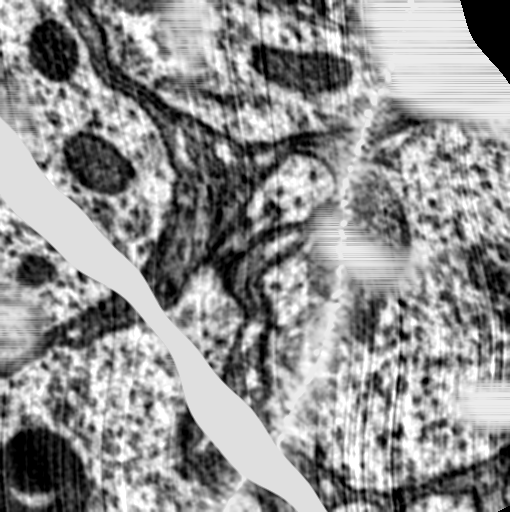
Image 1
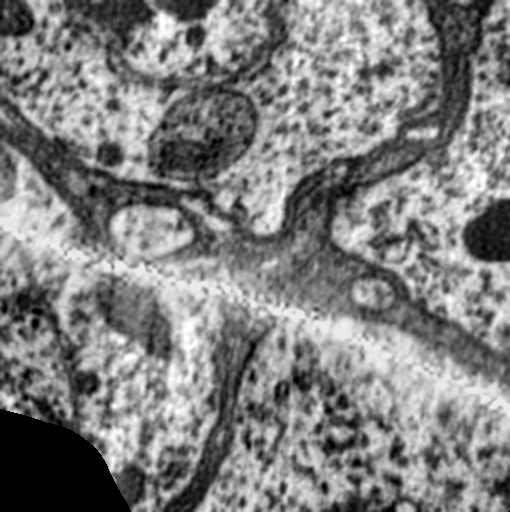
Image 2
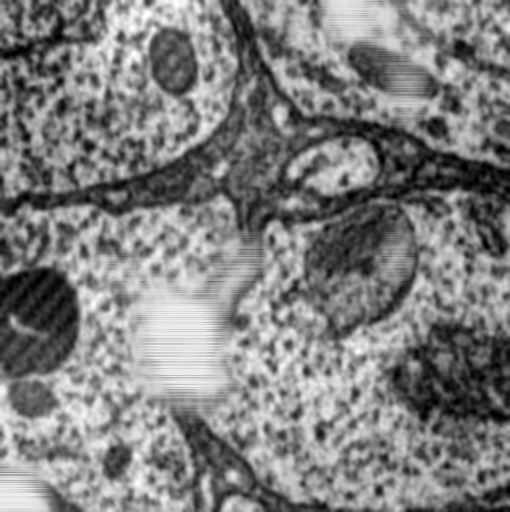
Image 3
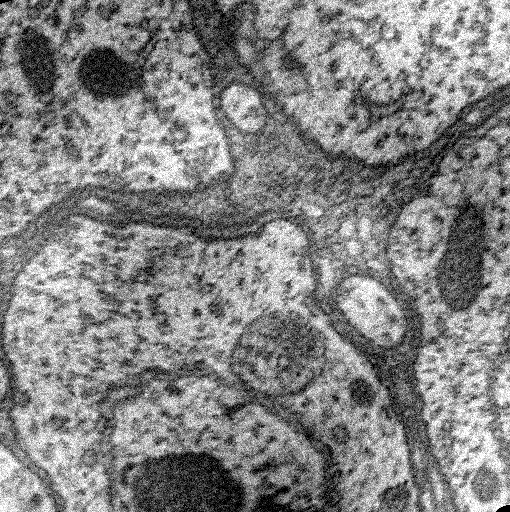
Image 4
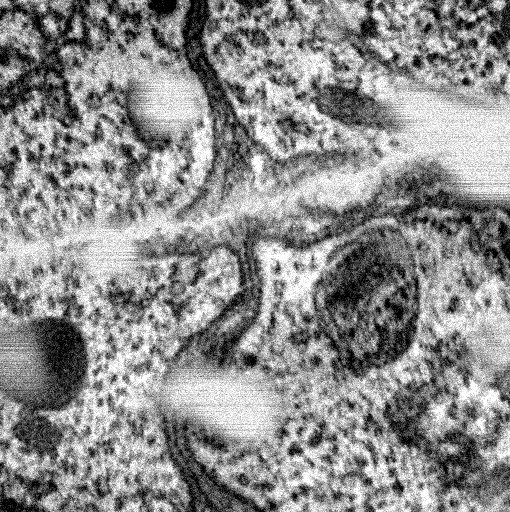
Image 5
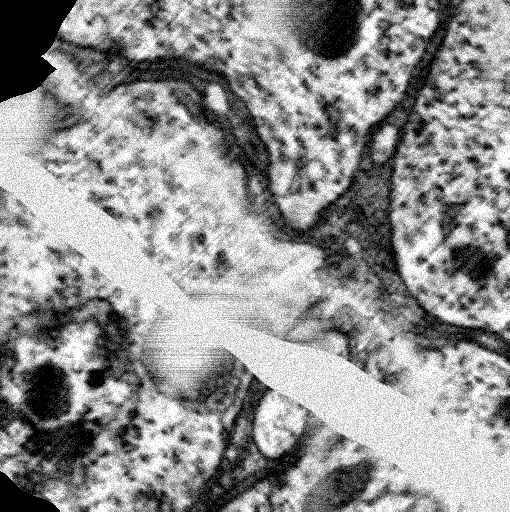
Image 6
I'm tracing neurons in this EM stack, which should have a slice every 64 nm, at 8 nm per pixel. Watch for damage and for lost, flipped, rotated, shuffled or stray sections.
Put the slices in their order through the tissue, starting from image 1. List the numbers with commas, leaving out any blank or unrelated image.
1, 3, 5, 6, 2, 4

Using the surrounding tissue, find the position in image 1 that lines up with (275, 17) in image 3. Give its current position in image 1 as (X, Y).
(160, 67)

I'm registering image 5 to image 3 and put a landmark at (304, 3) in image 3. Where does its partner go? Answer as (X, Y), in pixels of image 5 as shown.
(270, 53)

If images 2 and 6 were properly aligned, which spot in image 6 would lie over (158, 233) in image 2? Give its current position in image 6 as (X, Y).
(285, 420)

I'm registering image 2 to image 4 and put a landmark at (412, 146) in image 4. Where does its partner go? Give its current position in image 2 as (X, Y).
(252, 376)

